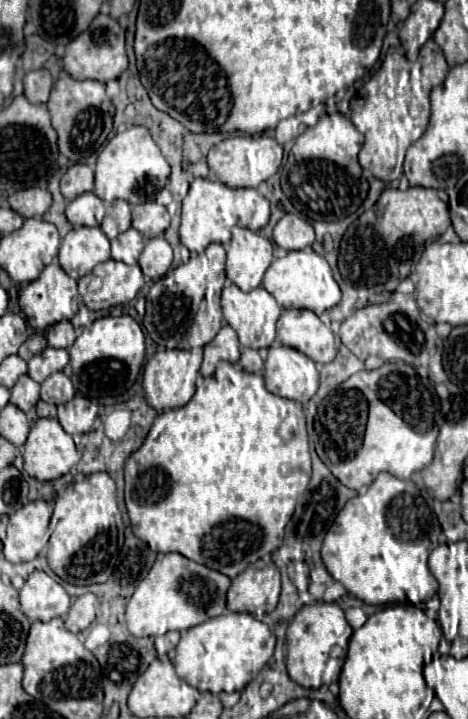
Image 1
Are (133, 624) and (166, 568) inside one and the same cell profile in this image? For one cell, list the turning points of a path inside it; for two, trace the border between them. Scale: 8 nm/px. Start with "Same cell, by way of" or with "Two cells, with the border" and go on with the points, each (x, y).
Same cell, by way of (145, 621)

